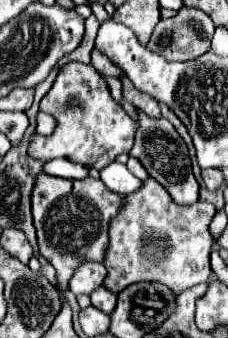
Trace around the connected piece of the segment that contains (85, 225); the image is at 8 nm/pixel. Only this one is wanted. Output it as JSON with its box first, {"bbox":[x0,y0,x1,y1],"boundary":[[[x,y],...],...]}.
{"bbox":[31,173,123,293],"boundary":[[[39,173],[31,191],[31,213],[33,225],[37,229],[39,253],[57,271],[57,289],[65,293],[71,271],[87,259],[103,261],[103,251],[107,249],[107,221],[113,219],[115,211],[121,207],[123,195],[109,191],[99,179],[69,181]]]}

